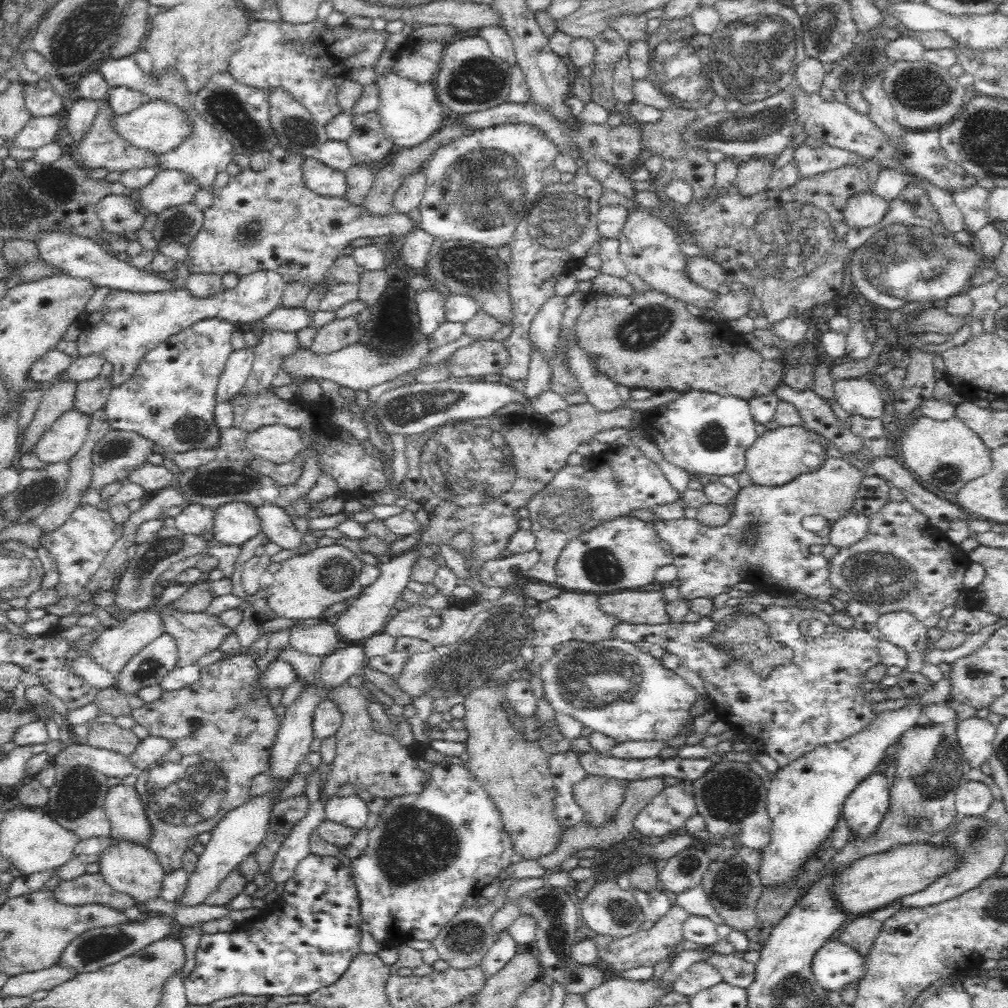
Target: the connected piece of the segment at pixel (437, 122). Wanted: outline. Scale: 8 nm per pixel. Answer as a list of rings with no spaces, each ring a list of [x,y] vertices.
[[[392,71],[388,72],[388,76],[377,76],[375,83],[380,97],[380,104],[376,110],[379,120],[384,134],[396,146],[409,149],[425,143],[447,123],[447,112],[437,99],[434,84],[416,83],[416,81],[402,78]]]

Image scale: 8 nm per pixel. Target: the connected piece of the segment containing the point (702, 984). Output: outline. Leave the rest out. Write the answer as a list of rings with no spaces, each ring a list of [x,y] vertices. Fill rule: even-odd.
[[[700,961],[692,964],[688,970],[682,972],[672,985],[678,994],[693,997],[698,992],[705,991],[722,981],[721,972],[718,972],[718,969],[714,968],[713,964]]]

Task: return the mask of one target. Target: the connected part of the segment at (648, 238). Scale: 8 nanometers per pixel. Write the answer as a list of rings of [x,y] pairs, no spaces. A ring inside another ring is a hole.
[[[631,212],[619,237],[619,254],[630,274],[637,274],[646,284],[671,298],[690,304],[698,309],[711,308],[718,292],[710,292],[686,277],[687,257],[680,252],[680,244],[673,228],[665,221],[649,216],[645,212]]]

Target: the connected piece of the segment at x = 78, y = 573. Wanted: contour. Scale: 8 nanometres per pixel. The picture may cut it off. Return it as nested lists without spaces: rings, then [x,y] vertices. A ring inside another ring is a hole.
[[[83,502],[74,509],[62,526],[41,536],[41,544],[56,560],[59,570],[59,583],[57,584],[59,598],[76,596],[76,592],[84,588],[84,584],[90,580],[90,576],[96,572],[123,532],[123,525],[114,523],[107,509],[98,509]]]

